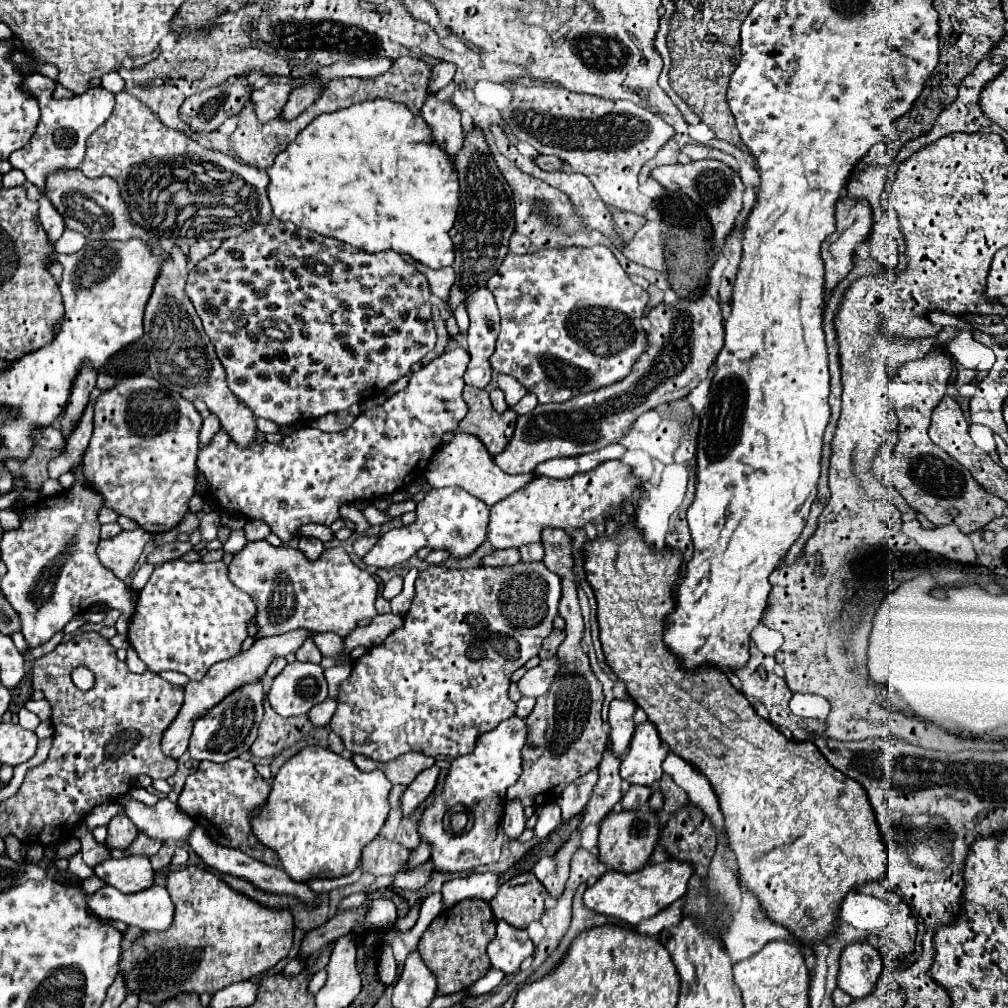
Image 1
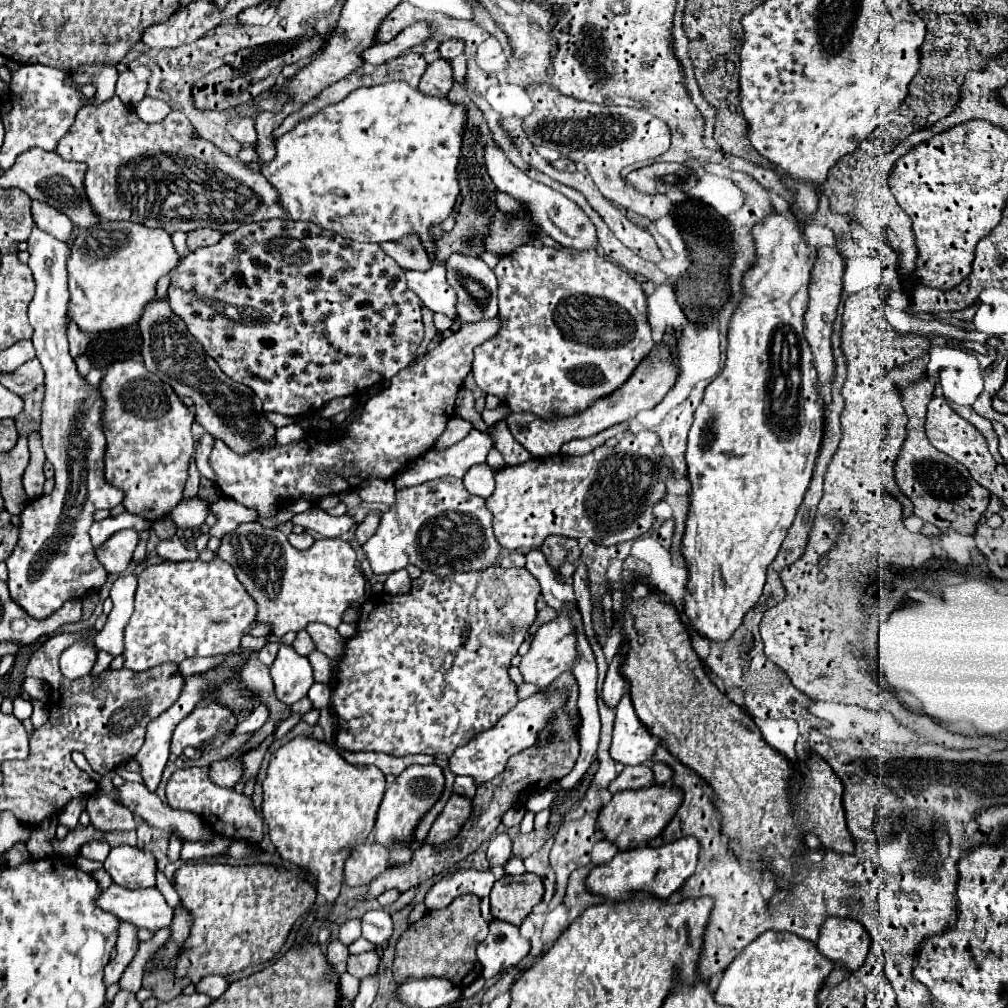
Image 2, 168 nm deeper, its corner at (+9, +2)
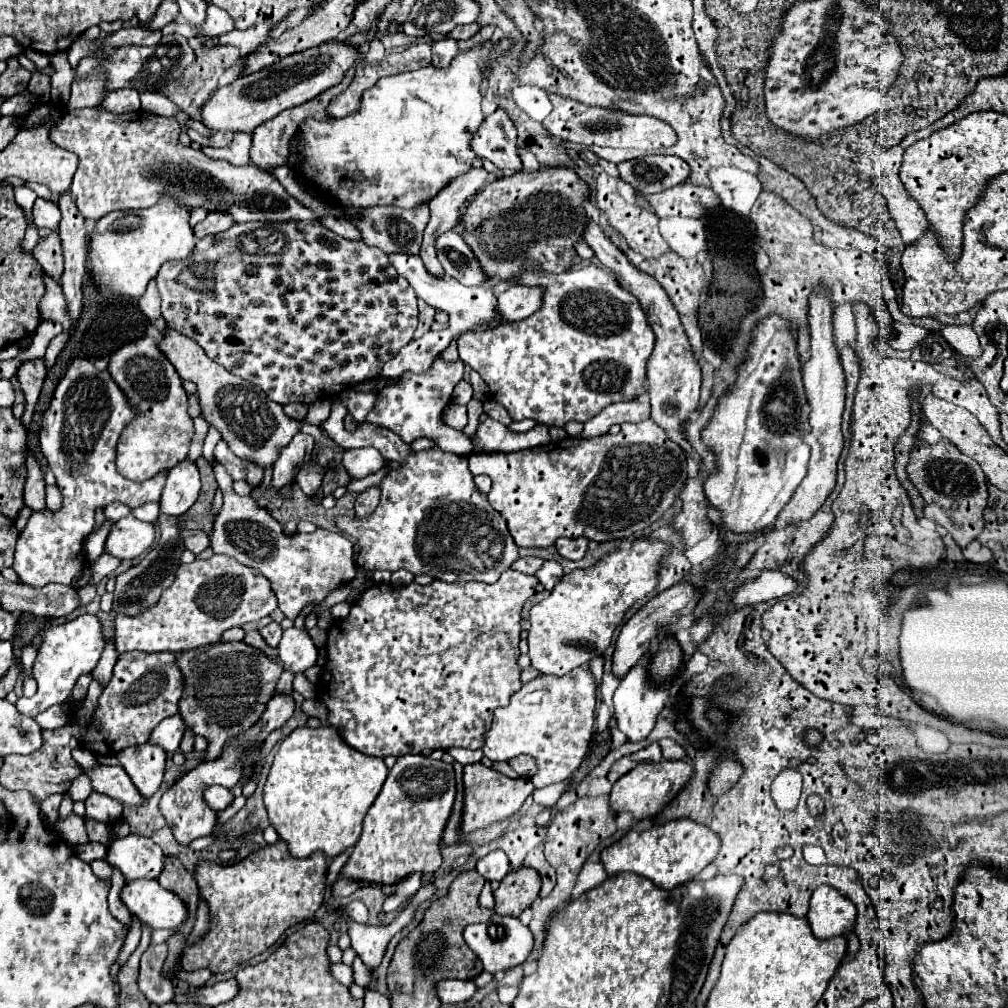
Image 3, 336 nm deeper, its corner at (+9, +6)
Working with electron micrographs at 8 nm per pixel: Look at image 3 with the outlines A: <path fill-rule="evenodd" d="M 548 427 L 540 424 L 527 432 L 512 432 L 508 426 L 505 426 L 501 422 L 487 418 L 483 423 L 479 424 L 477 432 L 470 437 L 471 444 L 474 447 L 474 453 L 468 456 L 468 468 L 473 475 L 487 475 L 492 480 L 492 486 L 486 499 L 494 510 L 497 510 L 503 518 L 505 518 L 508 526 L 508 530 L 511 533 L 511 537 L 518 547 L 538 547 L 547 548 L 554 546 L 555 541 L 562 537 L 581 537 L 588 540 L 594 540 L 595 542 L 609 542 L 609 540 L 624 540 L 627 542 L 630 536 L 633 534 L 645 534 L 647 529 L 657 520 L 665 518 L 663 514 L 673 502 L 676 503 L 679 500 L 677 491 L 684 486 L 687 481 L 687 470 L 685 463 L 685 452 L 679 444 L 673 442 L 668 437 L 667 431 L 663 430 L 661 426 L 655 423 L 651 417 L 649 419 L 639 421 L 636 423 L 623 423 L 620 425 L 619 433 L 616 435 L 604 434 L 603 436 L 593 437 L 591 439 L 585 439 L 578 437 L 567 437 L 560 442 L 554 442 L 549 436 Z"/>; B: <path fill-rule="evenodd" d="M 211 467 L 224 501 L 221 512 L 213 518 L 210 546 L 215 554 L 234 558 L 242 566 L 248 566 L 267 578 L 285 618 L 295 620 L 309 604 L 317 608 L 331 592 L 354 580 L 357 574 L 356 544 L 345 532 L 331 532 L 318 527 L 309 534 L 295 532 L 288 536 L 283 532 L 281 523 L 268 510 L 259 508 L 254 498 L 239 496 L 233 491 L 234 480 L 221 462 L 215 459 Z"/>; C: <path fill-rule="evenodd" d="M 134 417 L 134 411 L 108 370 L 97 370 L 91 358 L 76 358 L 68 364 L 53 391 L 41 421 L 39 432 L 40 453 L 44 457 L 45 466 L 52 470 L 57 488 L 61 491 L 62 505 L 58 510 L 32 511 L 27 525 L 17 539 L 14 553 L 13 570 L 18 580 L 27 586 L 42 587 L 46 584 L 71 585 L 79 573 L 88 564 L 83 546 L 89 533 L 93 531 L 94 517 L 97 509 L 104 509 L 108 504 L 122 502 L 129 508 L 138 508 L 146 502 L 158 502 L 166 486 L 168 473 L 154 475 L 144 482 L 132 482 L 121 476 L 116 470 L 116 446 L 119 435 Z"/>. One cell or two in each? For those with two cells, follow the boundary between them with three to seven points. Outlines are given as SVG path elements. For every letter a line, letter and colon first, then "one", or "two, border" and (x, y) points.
A: two, border (551, 441), (541, 446), (521, 449), (519, 451), (474, 453)
B: one
C: one

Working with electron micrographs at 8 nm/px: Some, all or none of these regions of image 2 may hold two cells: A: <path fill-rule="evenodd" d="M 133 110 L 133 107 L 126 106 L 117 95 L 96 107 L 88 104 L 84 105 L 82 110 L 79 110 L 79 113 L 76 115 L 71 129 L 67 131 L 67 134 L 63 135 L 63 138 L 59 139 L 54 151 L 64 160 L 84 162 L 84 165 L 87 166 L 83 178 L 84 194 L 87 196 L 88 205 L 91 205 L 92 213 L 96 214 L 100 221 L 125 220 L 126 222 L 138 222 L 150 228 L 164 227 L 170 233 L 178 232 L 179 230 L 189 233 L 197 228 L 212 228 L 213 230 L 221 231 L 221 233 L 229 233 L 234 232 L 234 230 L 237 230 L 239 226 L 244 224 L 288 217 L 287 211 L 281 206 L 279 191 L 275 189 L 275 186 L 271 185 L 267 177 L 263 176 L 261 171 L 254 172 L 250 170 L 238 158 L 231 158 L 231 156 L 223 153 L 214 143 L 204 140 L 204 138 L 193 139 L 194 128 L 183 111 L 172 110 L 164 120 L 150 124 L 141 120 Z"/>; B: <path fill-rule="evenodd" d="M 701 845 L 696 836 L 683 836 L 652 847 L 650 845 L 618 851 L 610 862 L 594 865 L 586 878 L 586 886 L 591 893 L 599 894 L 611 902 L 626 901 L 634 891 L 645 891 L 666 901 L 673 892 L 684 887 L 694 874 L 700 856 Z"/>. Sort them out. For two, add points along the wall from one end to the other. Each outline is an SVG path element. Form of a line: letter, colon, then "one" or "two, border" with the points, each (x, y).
A: one
B: one

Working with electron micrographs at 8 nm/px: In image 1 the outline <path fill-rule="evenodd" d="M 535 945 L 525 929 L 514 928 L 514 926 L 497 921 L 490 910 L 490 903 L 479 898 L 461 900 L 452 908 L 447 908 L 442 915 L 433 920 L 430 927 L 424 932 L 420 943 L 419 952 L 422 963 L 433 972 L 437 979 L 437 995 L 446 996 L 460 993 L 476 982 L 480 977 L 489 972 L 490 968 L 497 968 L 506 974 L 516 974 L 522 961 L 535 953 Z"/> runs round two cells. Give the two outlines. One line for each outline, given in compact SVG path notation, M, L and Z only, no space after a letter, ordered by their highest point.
M479 898L461 900L433 920L420 940L419 952L422 963L436 976L436 996L460 993L489 972L491 963L487 947L496 934L496 924L490 903Z
M497 921L496 934L487 947L491 968L502 970L506 974L516 974L522 961L535 953L535 945L525 929Z

